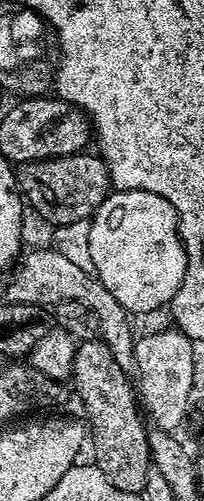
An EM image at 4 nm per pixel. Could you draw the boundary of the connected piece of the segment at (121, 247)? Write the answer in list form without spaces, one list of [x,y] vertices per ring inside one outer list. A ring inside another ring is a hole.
[[[143,190],[113,191],[92,214],[88,227],[87,249],[92,270],[128,314],[147,315],[170,304],[183,282],[188,255],[179,235],[176,211],[167,199]]]

